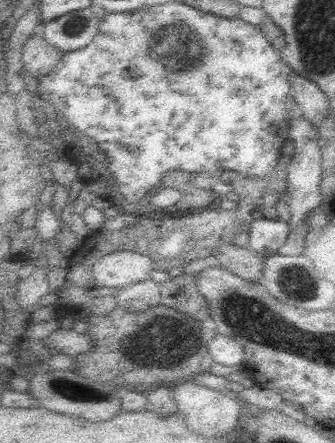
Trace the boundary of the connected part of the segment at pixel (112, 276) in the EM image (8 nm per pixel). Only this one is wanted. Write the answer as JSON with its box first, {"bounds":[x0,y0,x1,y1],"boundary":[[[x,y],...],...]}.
{"bounds":[93,251,154,290],"boundary":[[[116,251],[93,265],[93,279],[103,288],[117,290],[140,280],[148,280],[154,260],[138,251]]]}

